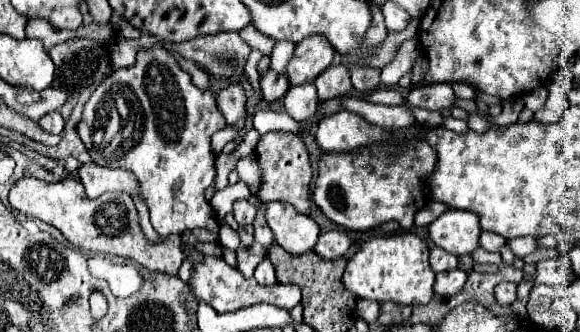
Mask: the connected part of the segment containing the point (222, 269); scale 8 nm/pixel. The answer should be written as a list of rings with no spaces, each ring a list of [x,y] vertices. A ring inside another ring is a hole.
[[[194,243],[190,245],[186,257],[194,259],[194,271],[192,271],[192,277],[190,277],[192,293],[196,295],[198,301],[204,301],[204,303],[212,305],[218,313],[236,311],[236,309],[242,309],[242,307],[248,307],[248,305],[264,303],[264,301],[290,311],[300,303],[300,289],[296,285],[282,285],[282,283],[258,285],[258,281],[254,281],[254,277],[250,277],[250,279],[242,277],[242,273],[238,273],[236,267],[230,267],[224,259],[216,259],[216,257],[208,257],[208,255],[198,253]]]

